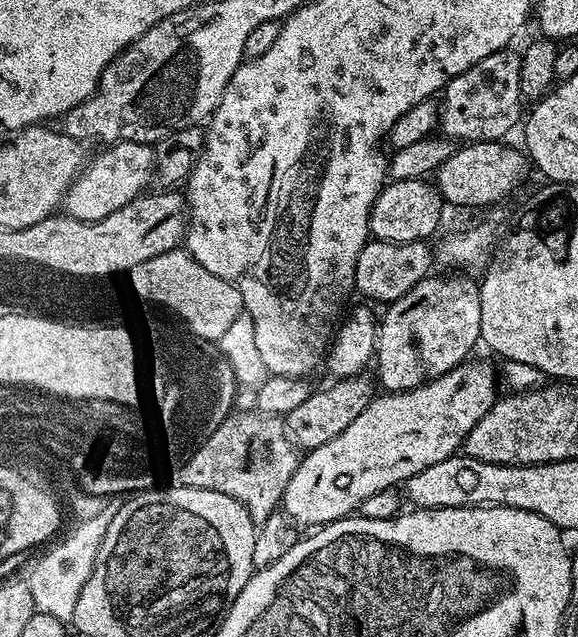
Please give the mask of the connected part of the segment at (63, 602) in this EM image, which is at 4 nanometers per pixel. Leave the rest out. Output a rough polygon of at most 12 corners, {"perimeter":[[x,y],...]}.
{"perimeter":[[117,515],[77,522],[27,572],[38,611],[71,620]]}

